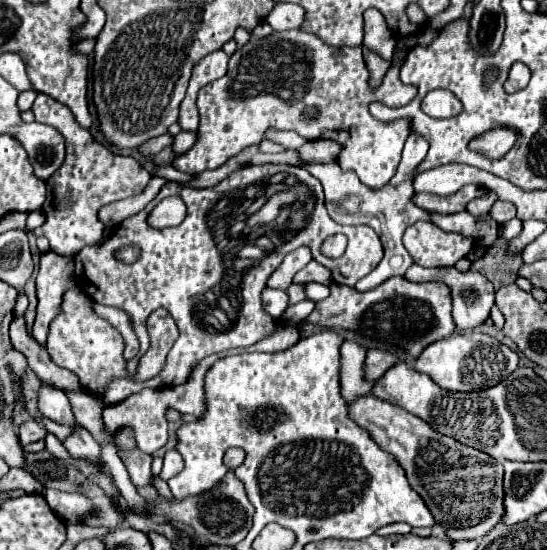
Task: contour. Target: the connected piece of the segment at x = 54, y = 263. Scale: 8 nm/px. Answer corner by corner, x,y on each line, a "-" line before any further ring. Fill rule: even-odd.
53,251
41,255
37,273
37,319
33,325
33,339
39,345
47,345
49,325
59,315
63,295
73,283
73,259
55,255

